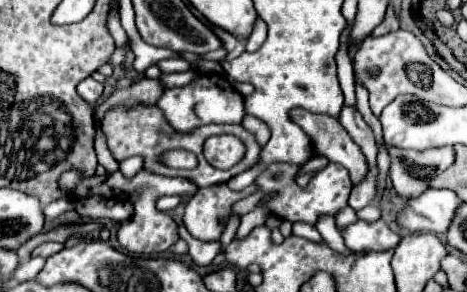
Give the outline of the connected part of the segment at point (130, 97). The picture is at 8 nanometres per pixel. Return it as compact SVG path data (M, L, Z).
M142 78L138 80L134 86L126 88L126 90L116 90L100 108L98 108L98 114L96 118L102 120L104 112L114 106L114 104L120 104L120 102L140 102L140 104L156 104L158 98L164 94L164 86L160 80L150 80L150 78Z

